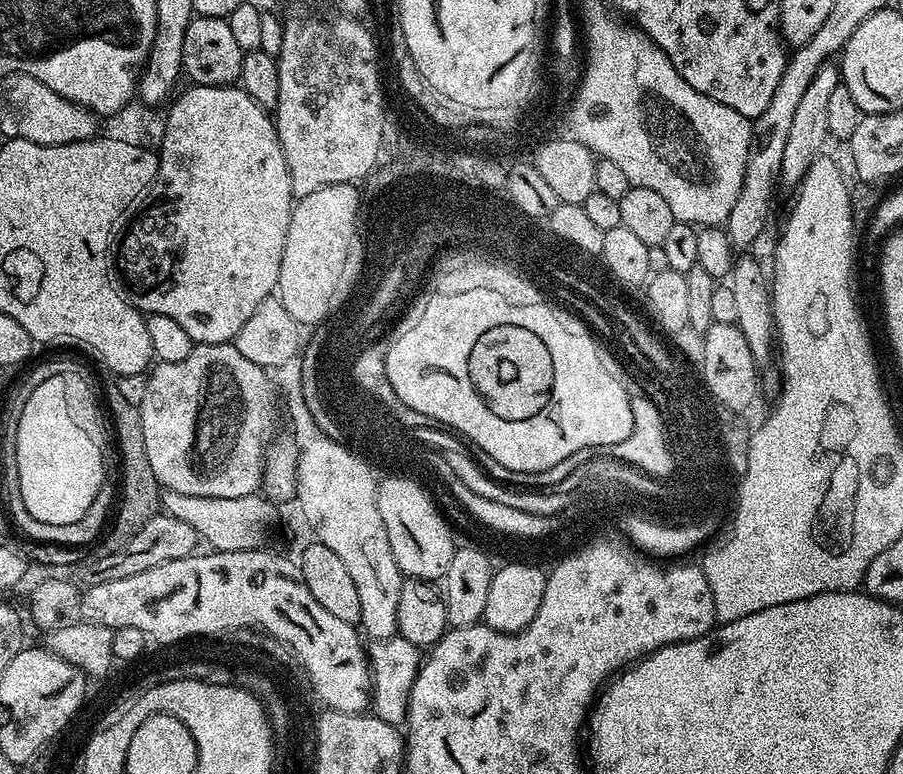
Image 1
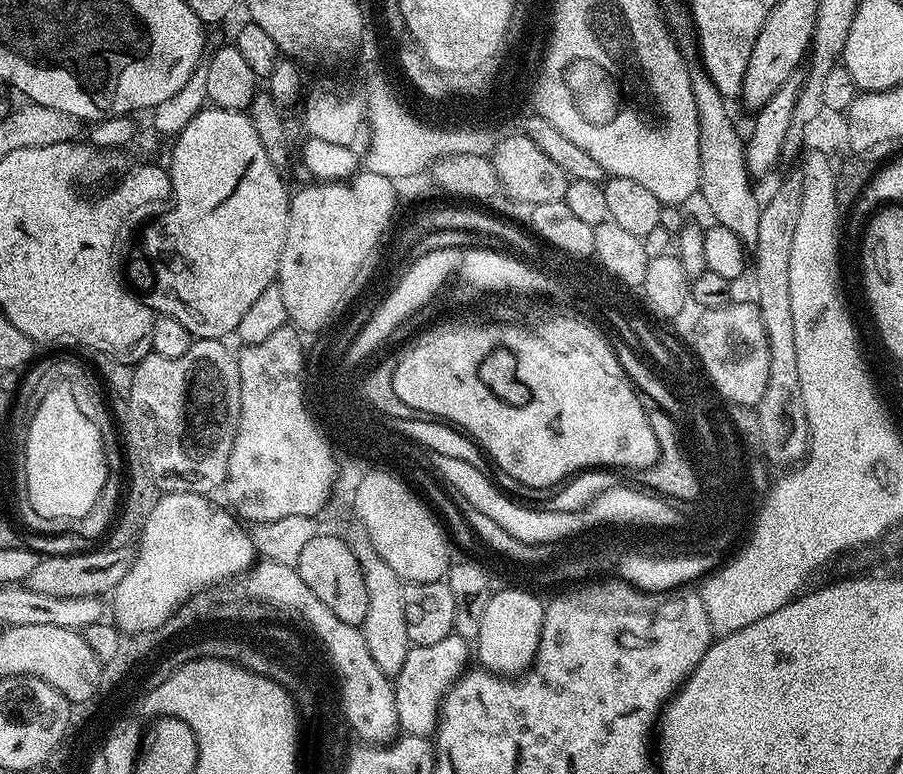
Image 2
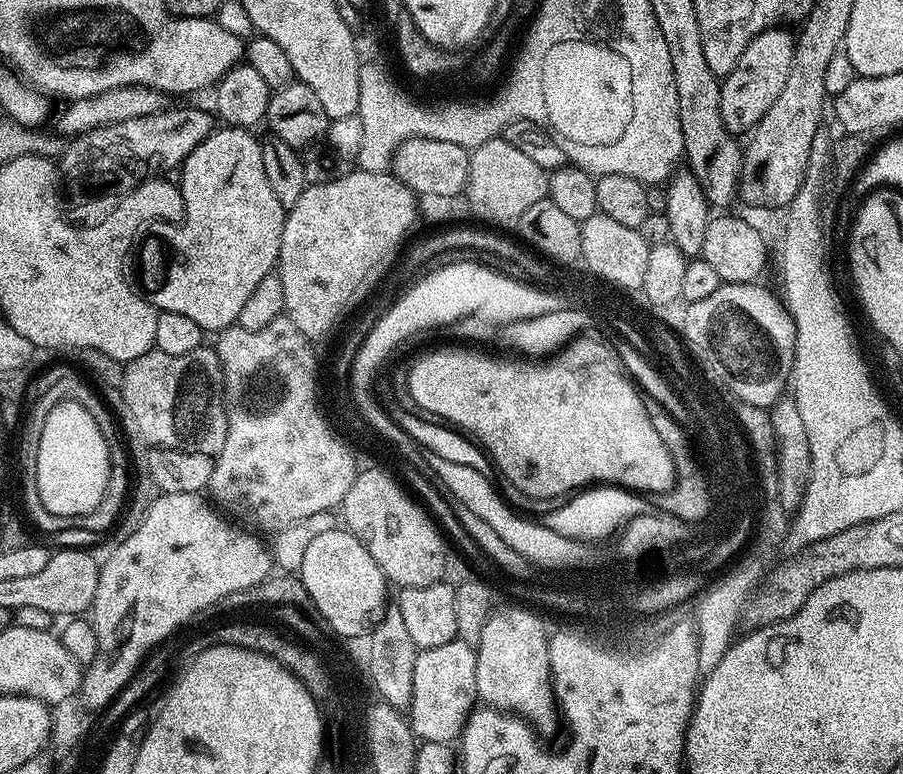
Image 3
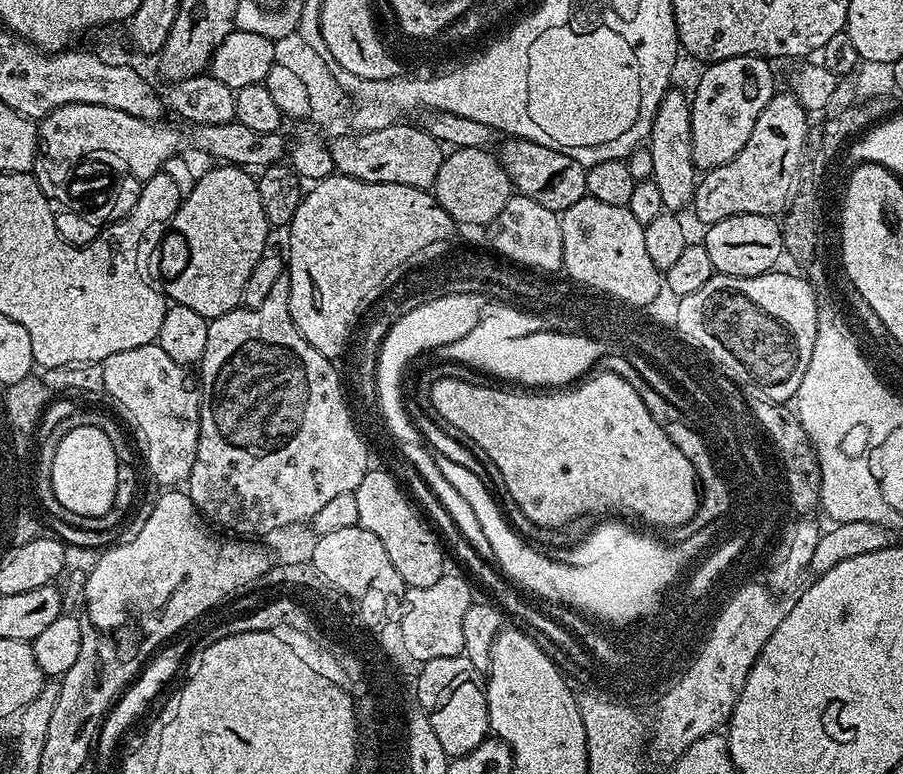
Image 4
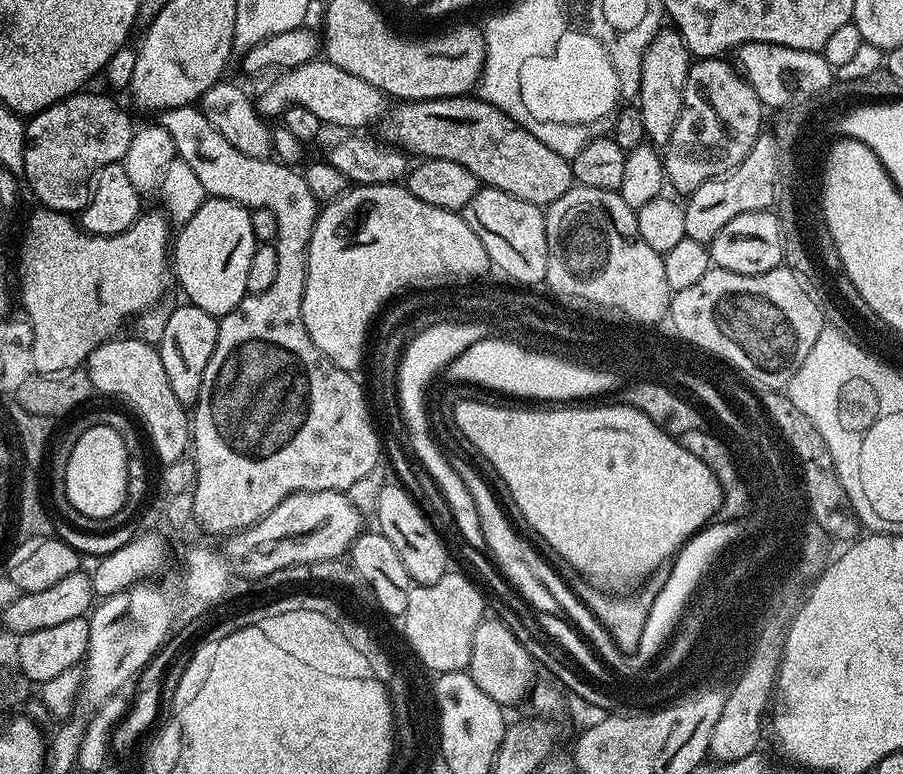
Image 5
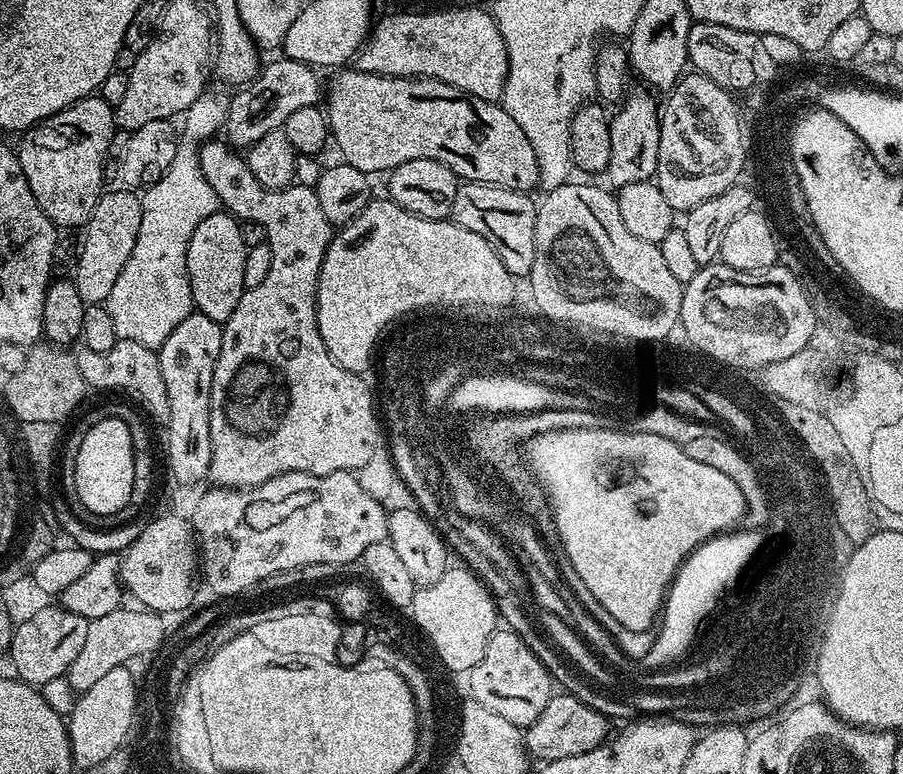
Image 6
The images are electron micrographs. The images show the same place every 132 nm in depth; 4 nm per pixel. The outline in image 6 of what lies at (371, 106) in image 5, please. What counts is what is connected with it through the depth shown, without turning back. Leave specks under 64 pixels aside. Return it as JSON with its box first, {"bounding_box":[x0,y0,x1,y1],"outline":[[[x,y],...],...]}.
{"bounding_box":[222,58,320,150],"outline":[[[279,58],[263,65],[255,78],[233,95],[228,117],[222,129],[227,143],[236,150],[247,150],[270,130],[283,128],[286,118],[302,106],[317,106],[320,100],[320,80],[317,69],[300,60]]]}

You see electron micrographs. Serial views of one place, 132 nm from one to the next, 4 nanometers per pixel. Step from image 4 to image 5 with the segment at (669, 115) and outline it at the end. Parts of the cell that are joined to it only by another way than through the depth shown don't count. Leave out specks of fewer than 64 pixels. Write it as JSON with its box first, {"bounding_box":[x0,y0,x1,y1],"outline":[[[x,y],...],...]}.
{"bounding_box":[638,26,690,146],"outline":[[[671,26],[661,27],[656,37],[648,43],[642,58],[638,109],[642,114],[645,137],[653,145],[663,146],[670,142],[674,126],[678,126],[678,114],[682,114],[682,90],[686,86],[686,74],[690,63],[690,53],[686,42]]]}

